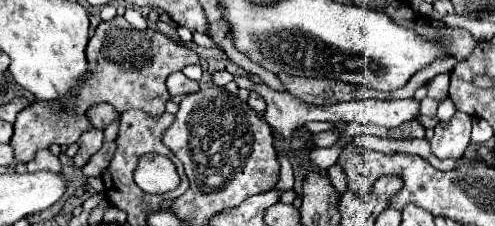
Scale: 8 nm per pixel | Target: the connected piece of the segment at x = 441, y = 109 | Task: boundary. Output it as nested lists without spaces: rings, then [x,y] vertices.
[[[446,96],[446,98],[438,104],[438,120],[446,122],[446,120],[450,120],[454,114],[456,114],[456,106],[454,106],[454,102]]]

